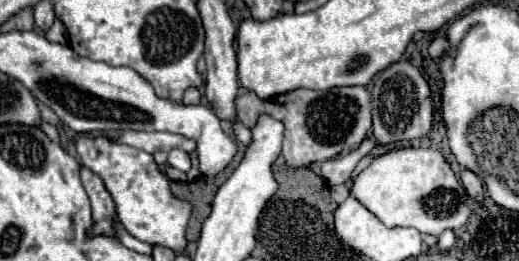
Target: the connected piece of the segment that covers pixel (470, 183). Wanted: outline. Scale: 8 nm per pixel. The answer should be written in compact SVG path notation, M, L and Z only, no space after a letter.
M463 171L463 175L461 175L461 183L463 183L463 187L465 187L465 191L467 191L467 195L471 197L471 199L475 199L475 201L483 201L483 181L475 175L475 173L471 173L471 171Z

